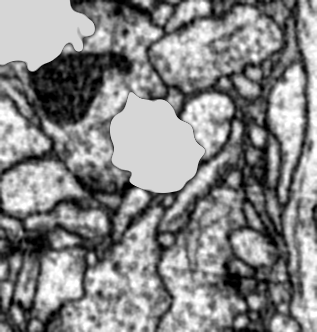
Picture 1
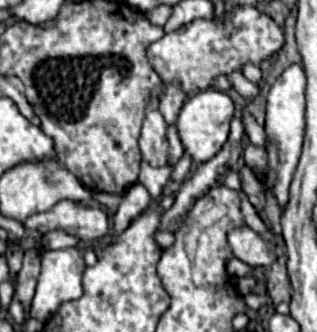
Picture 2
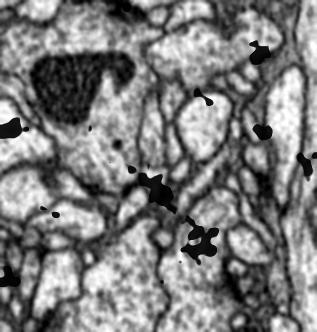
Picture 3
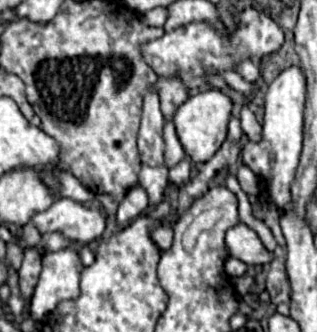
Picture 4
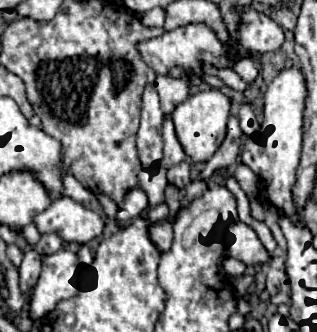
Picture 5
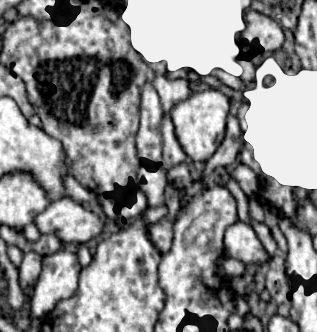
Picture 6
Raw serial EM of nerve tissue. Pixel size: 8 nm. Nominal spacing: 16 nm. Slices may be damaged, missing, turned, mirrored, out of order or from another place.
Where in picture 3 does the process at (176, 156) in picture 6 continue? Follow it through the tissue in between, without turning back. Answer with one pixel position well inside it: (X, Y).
(175, 148)

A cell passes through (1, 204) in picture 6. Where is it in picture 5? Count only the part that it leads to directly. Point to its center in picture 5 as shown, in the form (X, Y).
(17, 196)

